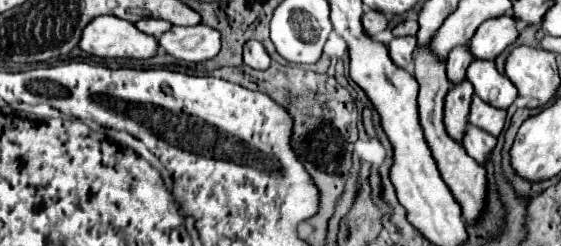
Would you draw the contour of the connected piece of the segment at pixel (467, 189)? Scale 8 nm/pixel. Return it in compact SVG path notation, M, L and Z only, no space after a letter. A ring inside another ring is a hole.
M430 42L420 46L416 52L416 60L414 60L416 68L414 68L414 76L420 84L420 92L418 92L418 116L420 116L420 126L424 130L424 138L430 146L430 152L438 164L438 170L442 174L442 180L446 182L446 186L450 188L450 192L454 194L456 202L462 206L462 216L468 224L474 224L482 210L484 210L484 196L486 196L486 172L484 168L470 158L464 152L464 146L460 146L460 142L456 142L454 138L448 136L448 132L444 130L444 122L442 122L442 110L444 110L444 94L450 88L450 80L446 78L446 62L432 50Z

